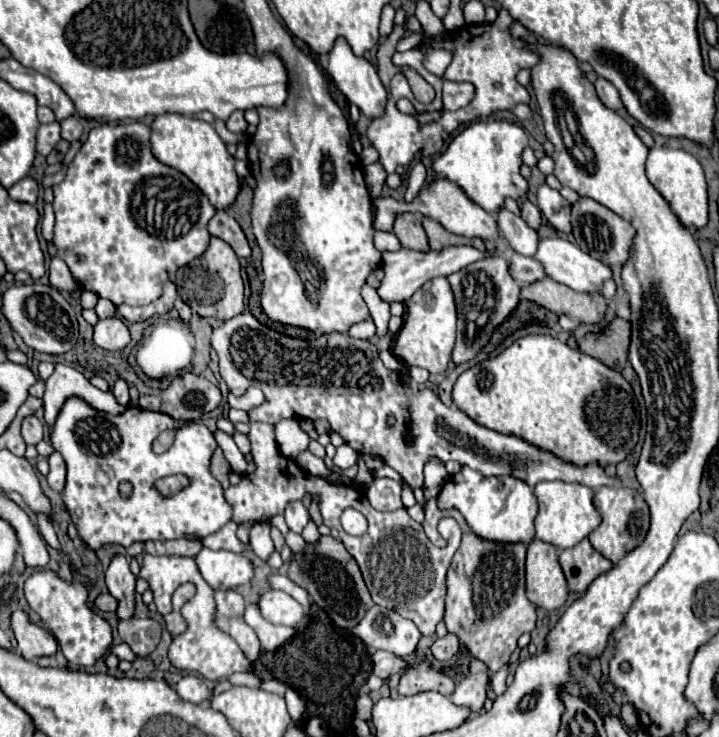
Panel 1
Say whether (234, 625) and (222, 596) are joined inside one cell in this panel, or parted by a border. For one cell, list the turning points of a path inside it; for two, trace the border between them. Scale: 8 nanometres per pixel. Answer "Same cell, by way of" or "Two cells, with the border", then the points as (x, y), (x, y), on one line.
Same cell, by way of (222, 603)

